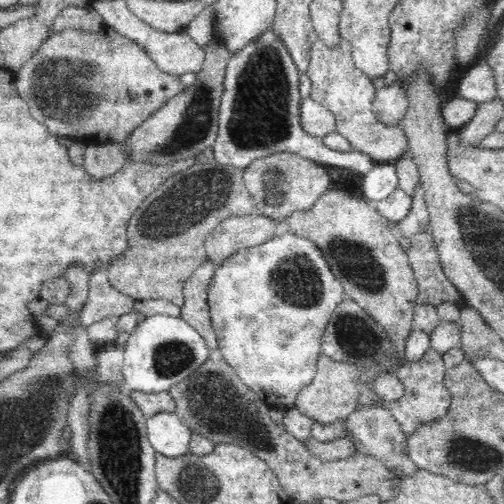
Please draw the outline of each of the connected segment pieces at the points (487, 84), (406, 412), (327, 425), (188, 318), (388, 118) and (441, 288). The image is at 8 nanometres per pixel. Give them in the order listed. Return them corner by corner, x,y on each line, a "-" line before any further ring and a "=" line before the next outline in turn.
485,59
470,66
459,81
457,96
478,104
491,101
497,97
496,77
=
430,348
416,362
403,361
397,368
396,375
404,384
404,396
400,400
389,402
389,410
398,422
401,432
406,436
414,434
420,426
440,420
448,412
452,395
444,385
445,370
442,355
=
320,353
316,378
300,390
295,404
298,411
315,420
311,428
314,439
320,442
332,442
338,437
347,436
345,419
358,408
357,391
353,388
352,382
361,372
362,369
358,365
342,361
334,362
328,356
324,356
324,353
=
206,262
204,266
194,270
192,276
184,284
185,299
181,306
181,317
202,335
209,349
218,347
208,304
208,286
217,267
212,262
=
396,80
389,86
384,86
376,91
373,113
380,123
387,126
399,125
406,114
408,105
407,90
402,82
=
430,229
425,233
416,233
410,239
411,246
406,254
417,280
417,304
437,307
451,300
460,306
465,305
460,291
448,280
442,269

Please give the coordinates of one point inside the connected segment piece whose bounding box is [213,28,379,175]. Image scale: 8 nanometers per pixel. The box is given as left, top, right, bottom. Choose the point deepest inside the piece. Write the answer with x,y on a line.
259,115

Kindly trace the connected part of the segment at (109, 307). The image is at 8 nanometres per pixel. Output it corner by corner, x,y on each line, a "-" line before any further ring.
106,269
95,271
89,277
89,295
80,314
80,325
88,328
99,320
119,317
133,310
134,299
110,285

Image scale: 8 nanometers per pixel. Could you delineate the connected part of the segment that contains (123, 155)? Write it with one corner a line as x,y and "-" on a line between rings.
120,143
88,144
83,167
86,173
97,181
122,170
128,160
129,154

